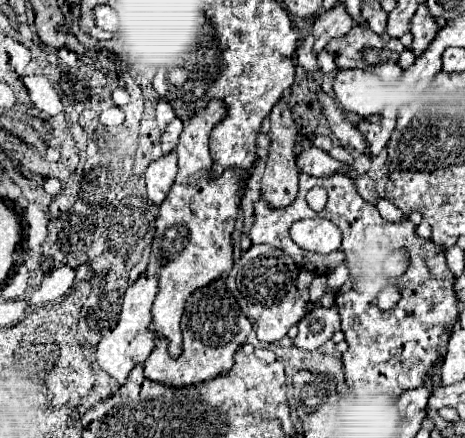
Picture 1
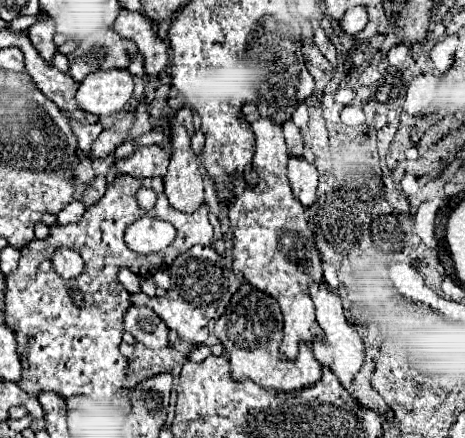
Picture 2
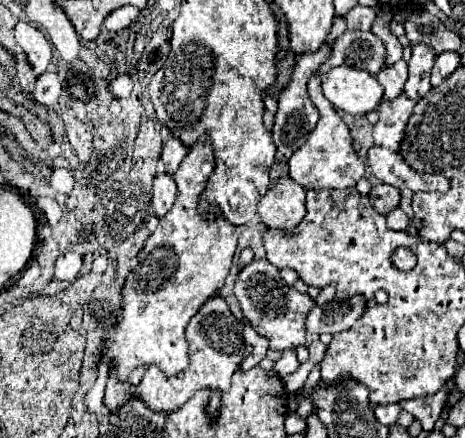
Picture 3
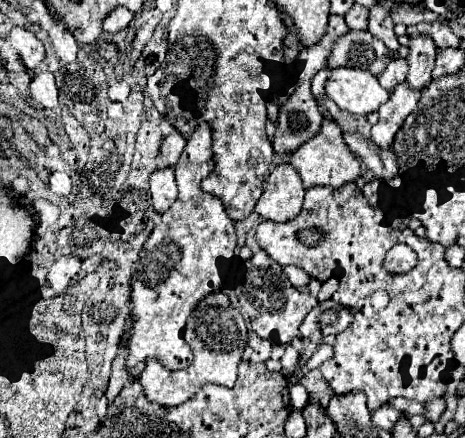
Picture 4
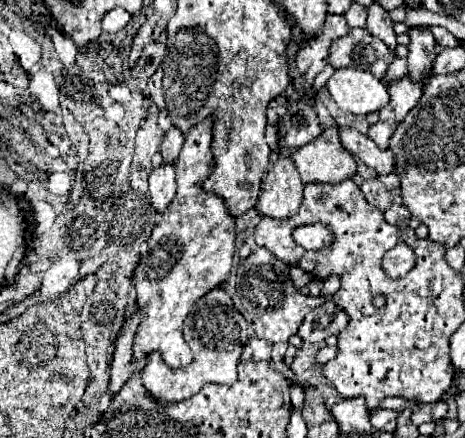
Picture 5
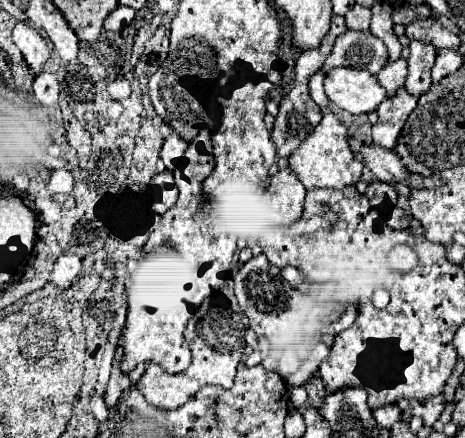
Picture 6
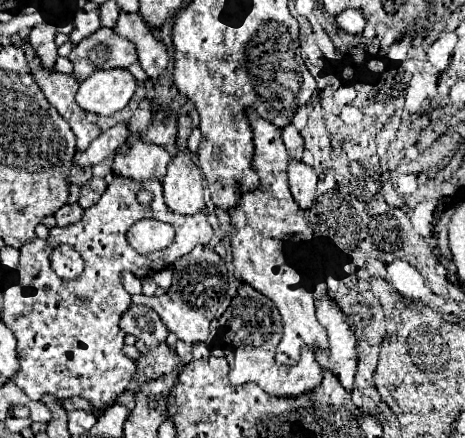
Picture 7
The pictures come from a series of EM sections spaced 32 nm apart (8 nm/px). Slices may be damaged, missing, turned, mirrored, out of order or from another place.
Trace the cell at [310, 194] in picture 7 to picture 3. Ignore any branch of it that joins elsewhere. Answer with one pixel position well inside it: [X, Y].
[164, 188]

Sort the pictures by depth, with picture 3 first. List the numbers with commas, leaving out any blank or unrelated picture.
3, 6, 4, 5, 7, 2, 1

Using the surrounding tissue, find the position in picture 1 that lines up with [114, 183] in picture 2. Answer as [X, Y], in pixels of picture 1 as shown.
[350, 183]

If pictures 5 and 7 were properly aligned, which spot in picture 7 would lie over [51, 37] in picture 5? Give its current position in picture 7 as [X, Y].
[413, 37]

